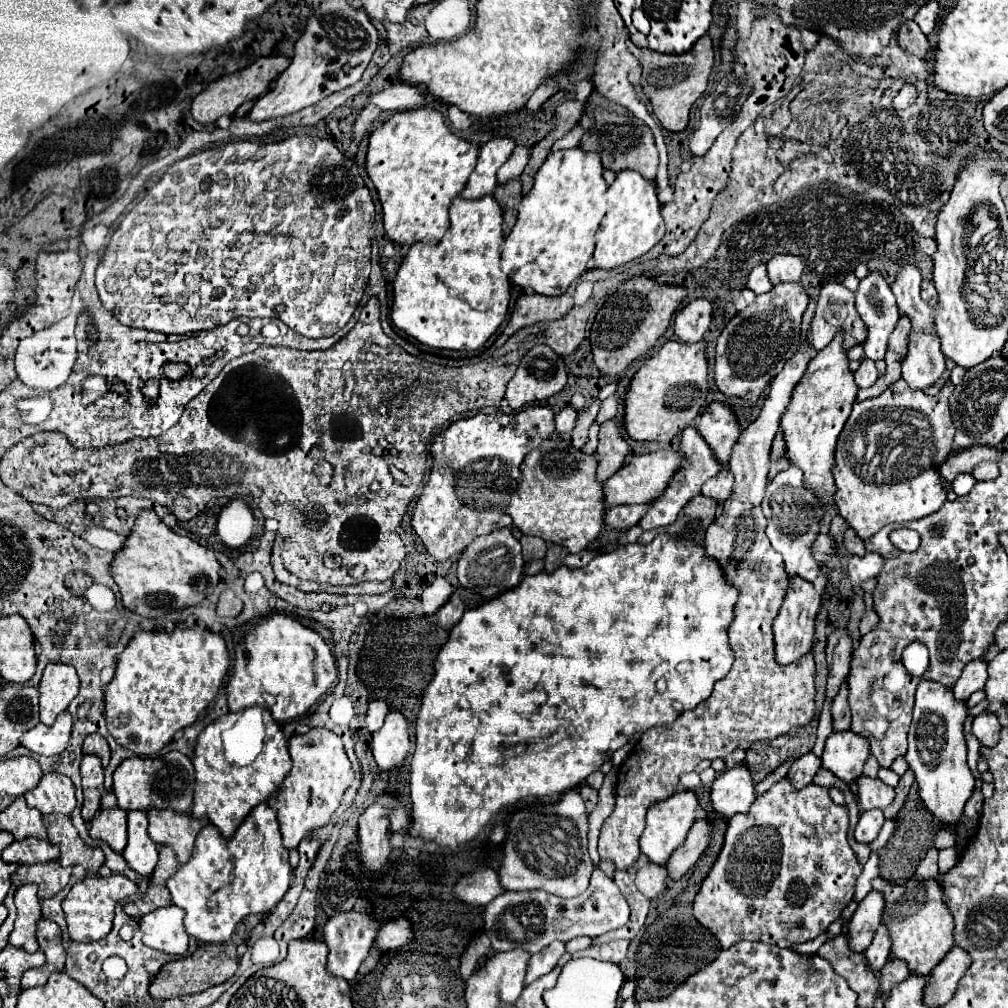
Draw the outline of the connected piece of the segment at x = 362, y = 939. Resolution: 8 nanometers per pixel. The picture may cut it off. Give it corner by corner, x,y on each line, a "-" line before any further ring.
349,910
349,912
341,912
341,914
335,914
327,920
325,924
325,942
329,946
329,960
327,960
327,970
333,974
333,976
339,976
339,978
345,978
345,980
353,980
361,962
367,958
369,950
373,948
373,942
375,942
375,936
377,936
377,922
369,916
369,914
361,914
361,912
355,912
355,910

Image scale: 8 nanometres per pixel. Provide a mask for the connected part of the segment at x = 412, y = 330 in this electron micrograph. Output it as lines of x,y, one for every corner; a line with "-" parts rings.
457,196
449,216
451,226
437,246
415,242
403,258
393,280
391,320
421,344
477,350
497,332
511,300
509,268
501,264
503,210
493,196
477,200

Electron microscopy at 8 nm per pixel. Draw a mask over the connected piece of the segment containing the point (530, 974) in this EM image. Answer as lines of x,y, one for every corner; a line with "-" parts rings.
557,940
557,942
553,942
553,944
549,944
545,950
533,954
531,960
529,960
529,966
527,966
525,984
531,984
533,980
537,980
537,978
541,978
543,974
551,972
553,966
557,964
557,960
567,952
565,946
567,946
567,944
561,944
561,942

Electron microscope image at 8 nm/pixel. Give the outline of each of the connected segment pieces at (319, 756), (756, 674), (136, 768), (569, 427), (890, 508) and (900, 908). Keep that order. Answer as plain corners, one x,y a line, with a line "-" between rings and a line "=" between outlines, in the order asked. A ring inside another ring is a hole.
311,728
307,734
292,735
287,740
287,752
291,754
293,768
283,780
279,792
275,794
275,810
281,826
283,846
287,850
297,848
297,844
309,836
313,830
329,824
333,812
339,808
345,790
351,786
355,772
345,754
343,742
337,734
325,728
=
805,338
795,356
787,360
777,378
773,378
759,416
743,430
729,460
729,472
735,476
733,494
723,504
721,516
715,518
705,534
705,554
721,566
725,580
739,590
739,598
733,608
735,616
727,630
729,646
735,656
733,668
715,684
711,696
703,704
683,712
673,724
647,730
631,756
619,768
615,810
603,822
599,834
599,856
603,860
611,860
617,870
631,868
639,860
639,836
645,830
645,812
653,802
675,794
681,774
693,772
705,758
725,758
735,748
749,748
757,740
785,736
791,730
803,728
815,716
817,688
813,652
789,666
781,666
775,660
771,626
781,608
789,576
785,576
781,554
773,550
765,536
767,520
761,512
769,474
771,442
779,430
781,416
789,406
793,388
807,372
811,362
809,350
811,344
809,338
=
167,752
163,756
133,756
119,764
113,772
113,792
119,808
123,810
149,810
149,808
173,808
181,814
191,814
193,808
195,772
193,762
181,752
=
565,408
555,416
555,428
559,434
569,434
575,428
575,420
577,420
577,410
575,408
=
899,378
881,396
853,404
853,412
849,420
857,420
857,424
849,434
847,434
847,422
845,428
841,430
841,436
837,440
837,450
835,450
833,476
837,486
835,492
837,510
861,540
867,540
869,536
877,534
887,524
905,524
911,520
919,520
927,514
933,514
947,500
947,490
943,478
939,476
939,468
953,452
955,426
949,412
951,394
953,394
953,384
949,380
945,380
937,396
929,396
921,390
911,390
905,384
905,380
-
857,438
869,438
871,446
865,446
863,450
863,446
857,446
=
917,876
905,880
903,884
891,884
881,878
873,880
873,888
881,890
887,898
887,906
883,912
883,924
889,928
893,938
891,956
901,958
909,964
917,974
929,974
953,948
953,914
945,908
945,900
941,894
941,882
937,878
919,880

